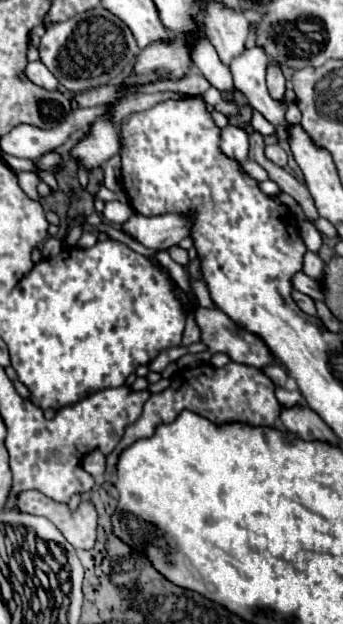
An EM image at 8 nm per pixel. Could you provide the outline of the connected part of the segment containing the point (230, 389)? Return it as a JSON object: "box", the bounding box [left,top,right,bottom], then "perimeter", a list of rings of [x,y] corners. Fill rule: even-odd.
{"box":[105,364,279,492],"perimeter":[[[229,364],[227,368],[193,368],[193,370],[183,370],[177,372],[171,380],[171,386],[159,394],[153,394],[143,408],[141,418],[125,430],[125,436],[121,444],[115,448],[115,452],[107,458],[107,472],[105,472],[105,488],[113,492],[111,478],[113,478],[113,468],[117,462],[117,454],[121,448],[129,446],[131,442],[139,438],[147,438],[153,434],[155,426],[161,422],[173,422],[177,414],[187,408],[193,410],[217,424],[221,422],[233,422],[241,420],[247,424],[257,424],[257,426],[273,426],[275,420],[279,418],[279,402],[275,398],[275,386],[273,382],[261,372],[253,368],[243,368],[237,364]]]}

